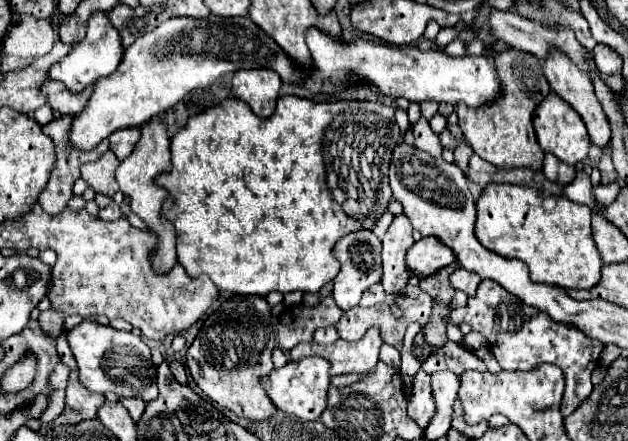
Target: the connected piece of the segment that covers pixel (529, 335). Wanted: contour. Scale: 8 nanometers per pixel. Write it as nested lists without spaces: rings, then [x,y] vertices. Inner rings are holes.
[[[483,280],[473,298],[467,300],[463,308],[451,310],[451,324],[461,326],[469,324],[475,332],[483,334],[489,340],[499,366],[503,370],[533,370],[541,364],[557,364],[565,372],[567,388],[561,400],[561,414],[569,416],[583,400],[589,398],[593,384],[591,372],[599,362],[603,344],[595,338],[587,338],[577,326],[555,322],[547,312],[537,310],[515,298],[503,286],[491,280]]]

